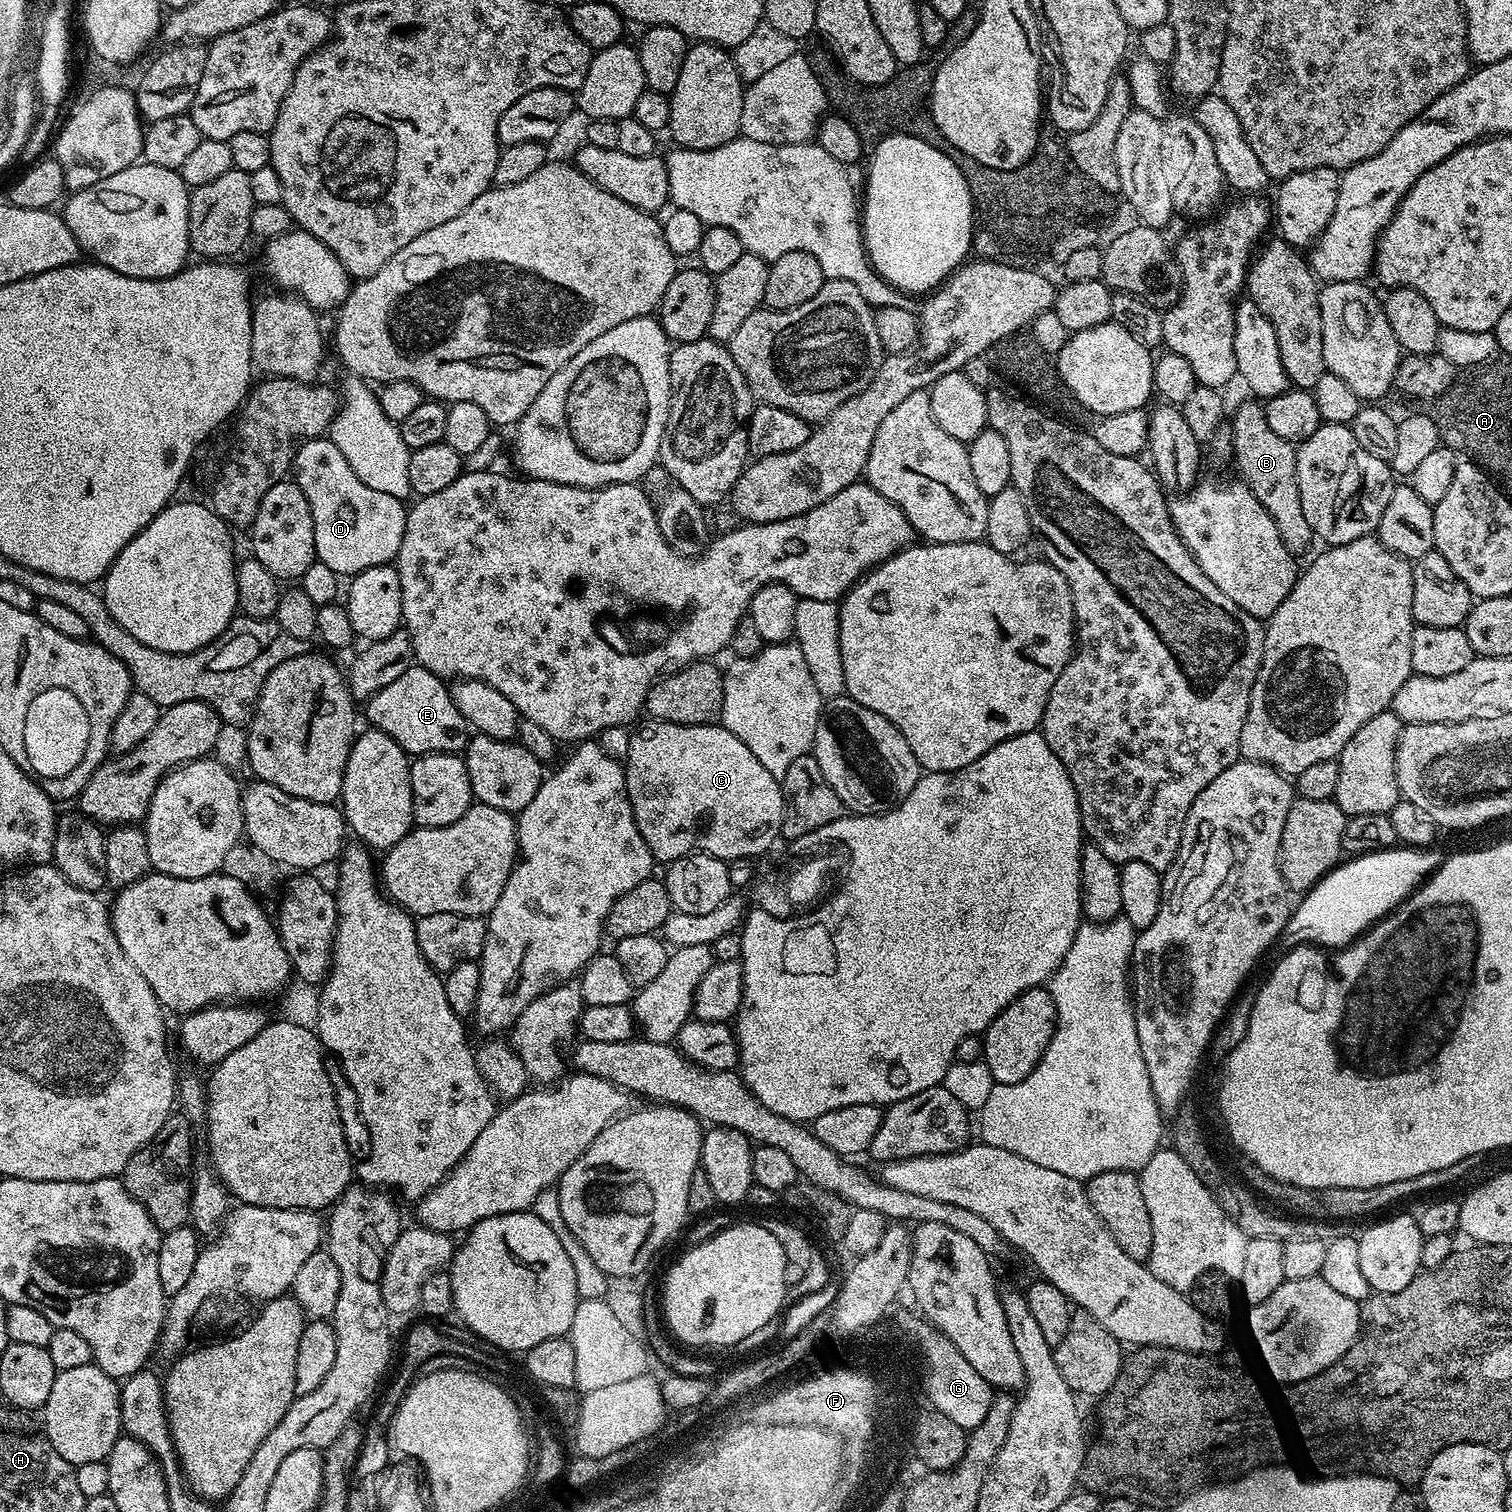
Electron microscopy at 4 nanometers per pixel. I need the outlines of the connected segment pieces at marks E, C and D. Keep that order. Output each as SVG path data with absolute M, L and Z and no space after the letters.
M413 666L406 674L394 678L390 686L382 686L378 694L366 702L368 721L371 727L382 730L402 746L409 757L425 756L431 752L463 753L470 739L470 729L466 718L458 714L454 706L449 685L430 670Z
M649 719L647 723L642 725L629 738L628 753L622 756L622 763L624 777L626 778L626 790L632 803L632 813L646 846L652 851L653 861L660 863L661 860L661 865L667 866L672 861L689 855L697 847L696 827L700 824L700 815L708 817L704 820L704 833L701 834L700 844L698 844L699 851L706 852L709 856L725 862L738 858L757 858L756 856L762 855L775 840L779 841L781 839L780 831L782 830L782 818L784 817L784 791L780 789L780 781L774 778L774 774L770 774L770 770L766 770L766 766L762 766L762 762L758 762L758 758L754 758L754 754L750 754L750 749L746 747L746 742L742 742L742 738L730 734L730 730L726 730L719 723L671 724L670 722L661 722L654 719Z
M309 438L303 441L295 449L291 471L294 473L295 484L310 502L310 514L314 518L314 546L319 563L330 566L330 570L334 570L341 578L351 578L362 570L395 561L402 546L402 534L406 534L408 508L405 501L394 498L394 494L382 494L382 490L366 486L366 482L362 482L362 478L354 474L350 462L346 462L342 450L334 446L331 438Z

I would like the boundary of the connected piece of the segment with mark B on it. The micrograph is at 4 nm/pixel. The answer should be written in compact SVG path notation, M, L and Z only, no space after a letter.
M1248 398L1245 404L1236 408L1232 416L1232 455L1239 479L1266 506L1270 518L1274 518L1274 526L1278 526L1278 534L1282 534L1282 542L1286 550L1300 558L1311 544L1314 537L1310 530L1310 522L1306 522L1306 513L1302 510L1302 494L1298 494L1298 478L1296 477L1296 448L1290 442L1278 438L1274 430L1266 423L1263 403Z

